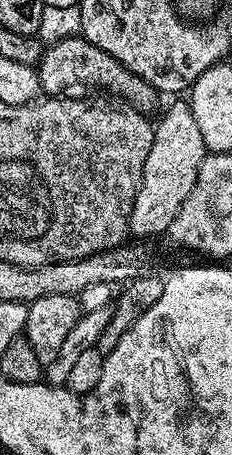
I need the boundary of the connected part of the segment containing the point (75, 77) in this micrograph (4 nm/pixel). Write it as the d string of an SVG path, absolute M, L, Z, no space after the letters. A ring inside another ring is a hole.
M79 35L51 42L41 52L38 72L40 88L49 97L75 94L79 90L76 89L79 85L97 85L100 88L97 90L107 91L113 98L129 102L137 107L143 106L143 101L154 97L152 86L147 85L138 75L134 75L134 71L122 67L122 63L106 55L102 47L94 47L94 43L90 43ZM104 89L109 89L109 91Z

